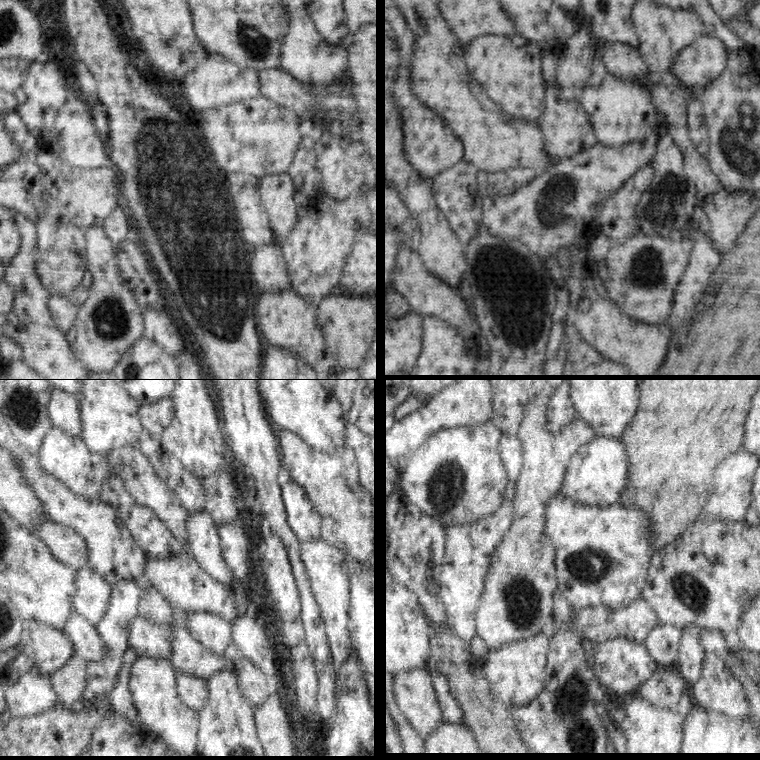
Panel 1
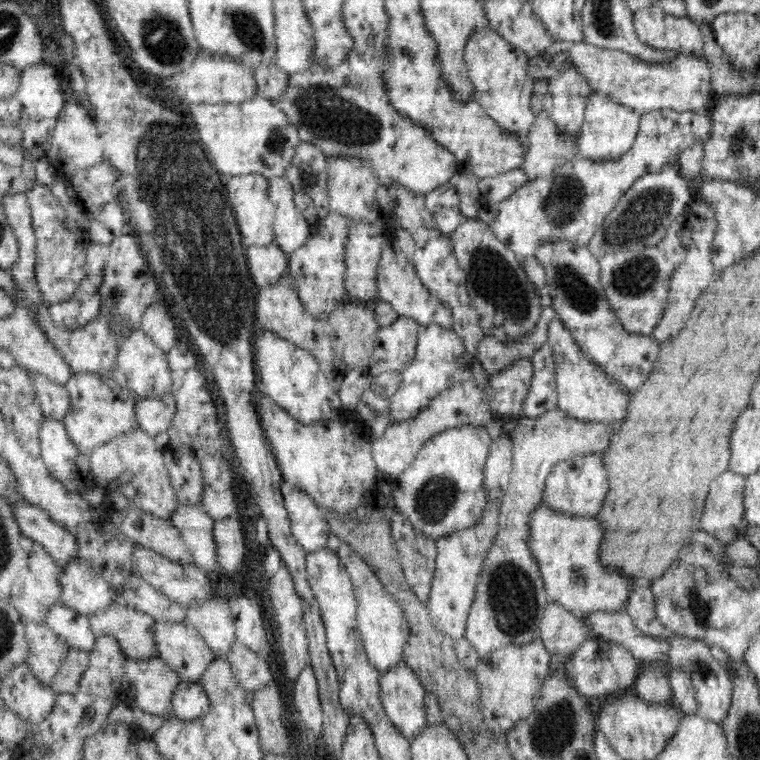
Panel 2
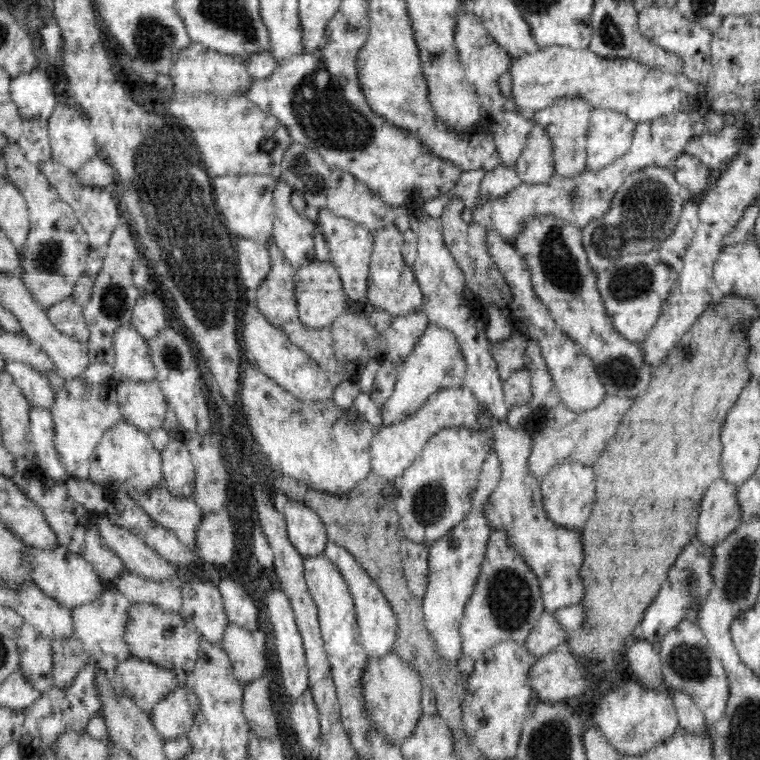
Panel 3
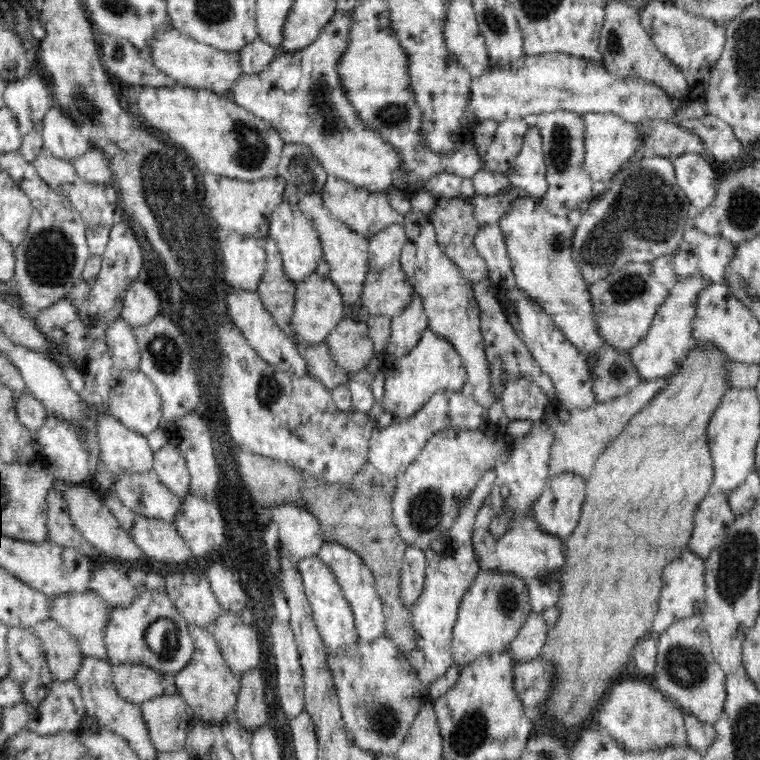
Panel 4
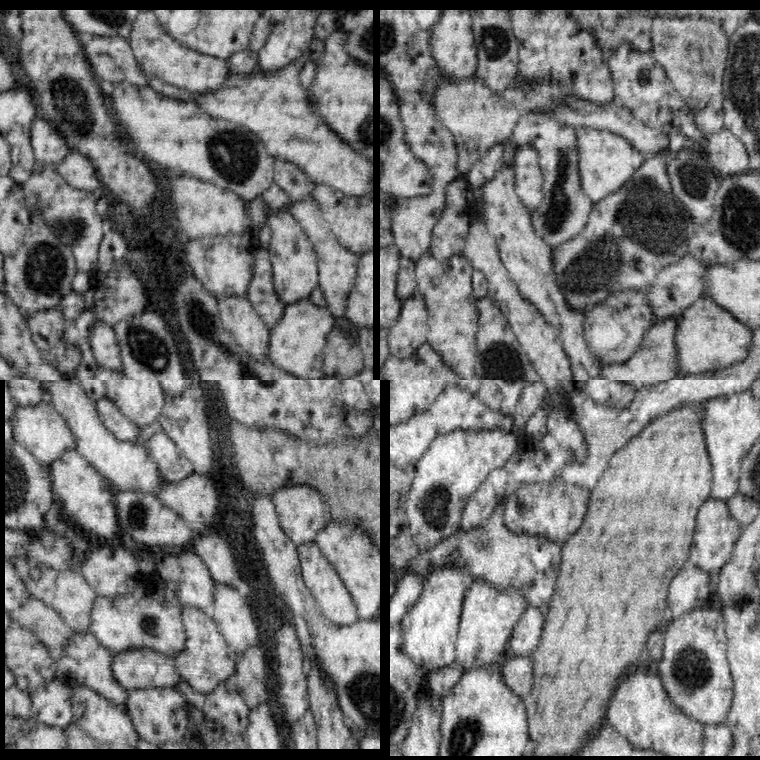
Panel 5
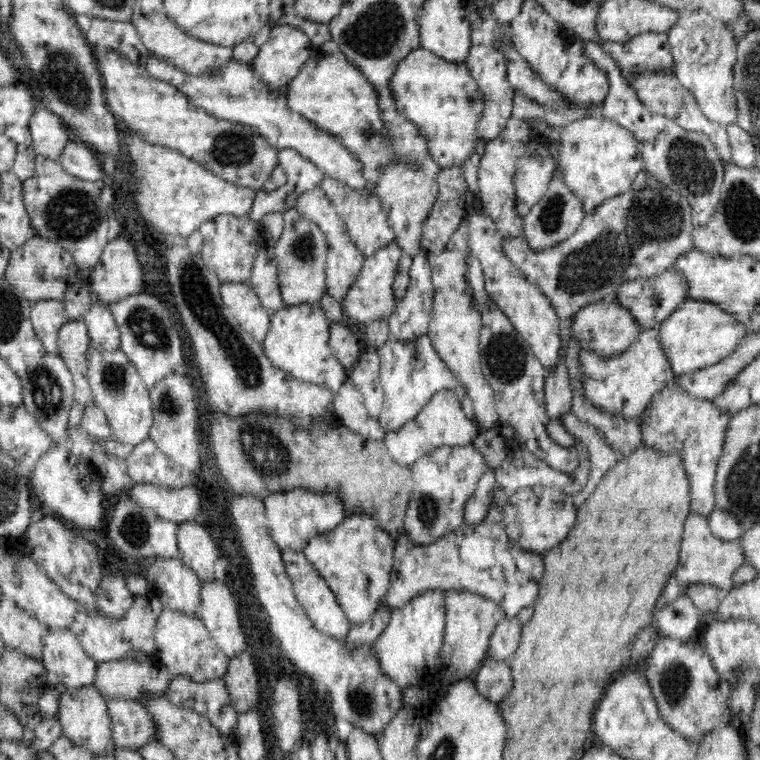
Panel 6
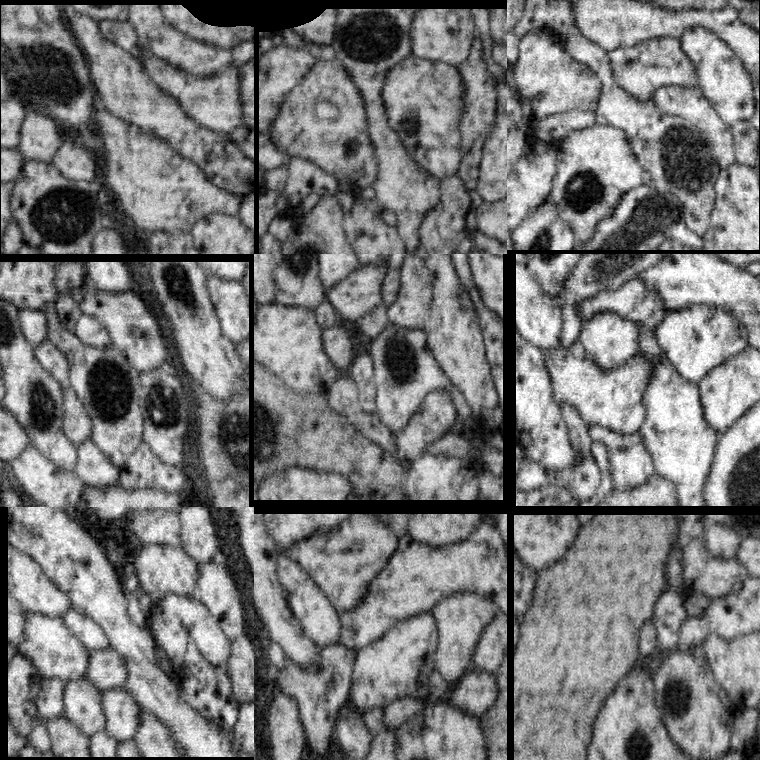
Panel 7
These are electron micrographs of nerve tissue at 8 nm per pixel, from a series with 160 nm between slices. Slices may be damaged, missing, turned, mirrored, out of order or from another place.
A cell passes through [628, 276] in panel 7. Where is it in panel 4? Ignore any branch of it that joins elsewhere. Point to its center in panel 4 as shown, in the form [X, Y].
[645, 217]

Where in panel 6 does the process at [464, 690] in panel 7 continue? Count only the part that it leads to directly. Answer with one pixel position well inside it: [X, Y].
[494, 679]

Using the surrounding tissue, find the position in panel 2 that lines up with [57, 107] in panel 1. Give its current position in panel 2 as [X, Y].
[61, 109]

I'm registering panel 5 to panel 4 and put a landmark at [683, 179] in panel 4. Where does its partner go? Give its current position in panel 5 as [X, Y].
[682, 189]

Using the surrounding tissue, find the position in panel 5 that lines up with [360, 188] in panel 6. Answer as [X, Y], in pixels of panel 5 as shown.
[353, 197]

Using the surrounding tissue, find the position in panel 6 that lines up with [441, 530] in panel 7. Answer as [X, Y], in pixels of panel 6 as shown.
[441, 523]

